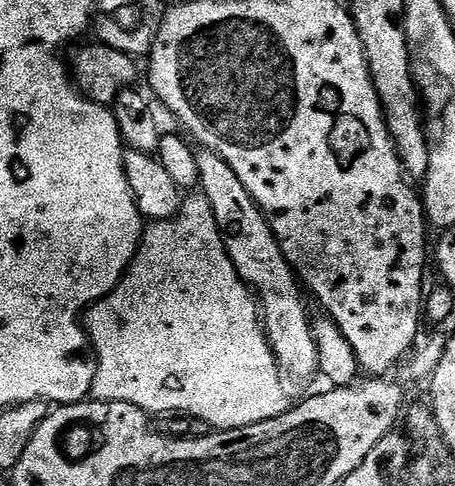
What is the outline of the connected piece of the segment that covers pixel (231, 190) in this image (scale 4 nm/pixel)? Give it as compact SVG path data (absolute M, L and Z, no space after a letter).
M204 148L196 149L195 163L199 173L198 189L209 200L209 208L213 208L225 252L233 260L233 268L237 268L243 281L257 295L267 342L280 371L288 379L316 377L319 374L319 357L311 332L312 315L307 314L300 279L281 252L266 214L260 210L253 196L249 196L245 184L237 180L237 172L233 172L231 165L219 154Z

